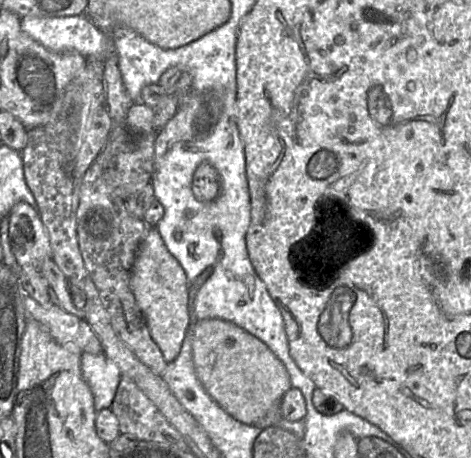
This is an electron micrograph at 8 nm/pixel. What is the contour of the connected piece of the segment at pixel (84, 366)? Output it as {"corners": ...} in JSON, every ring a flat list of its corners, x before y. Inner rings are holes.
{"corners":[[104,353,81,355,81,373,93,397,96,412,110,408,121,381,119,367]]}

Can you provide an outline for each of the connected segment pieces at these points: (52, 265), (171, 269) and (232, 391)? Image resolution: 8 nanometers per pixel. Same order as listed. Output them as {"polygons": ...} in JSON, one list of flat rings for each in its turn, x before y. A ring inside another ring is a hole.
{"polygons":[[[52,257,44,260,41,272,54,290,59,306,66,312,85,319,84,310,76,306,69,289,69,283]],[[149,226,132,267,130,286,143,312,152,338,169,363,179,354,189,326,188,280,178,260,169,252,159,231]],[[221,319,197,321,192,333,192,352,196,375,206,392,244,424,258,424,291,387,284,365,269,347,232,322]]]}

